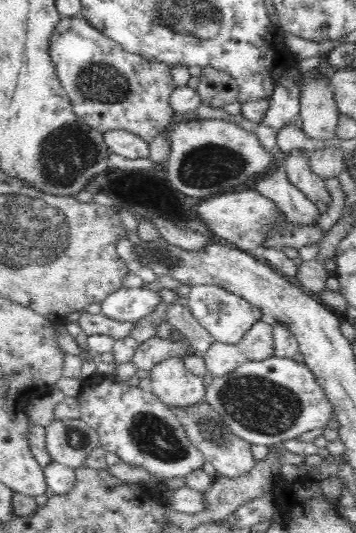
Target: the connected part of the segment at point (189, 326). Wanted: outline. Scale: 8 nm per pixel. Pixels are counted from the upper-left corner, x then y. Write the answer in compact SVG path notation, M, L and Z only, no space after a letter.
M170 305L168 309L168 323L174 325L180 333L184 333L186 341L190 343L190 347L194 349L192 355L198 355L198 357L206 357L206 351L218 343L210 333L208 329L204 329L198 319L194 317L192 309L188 305Z

